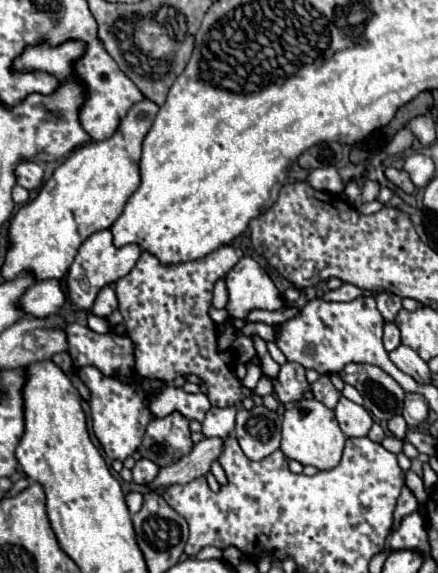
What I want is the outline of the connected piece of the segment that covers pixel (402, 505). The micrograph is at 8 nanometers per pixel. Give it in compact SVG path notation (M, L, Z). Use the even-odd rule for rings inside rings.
M403 487L401 495L399 495L399 499L397 499L395 513L393 513L393 531L399 527L401 519L407 517L407 515L413 513L413 511L417 511L417 499L413 497L413 493L411 493L407 487Z

